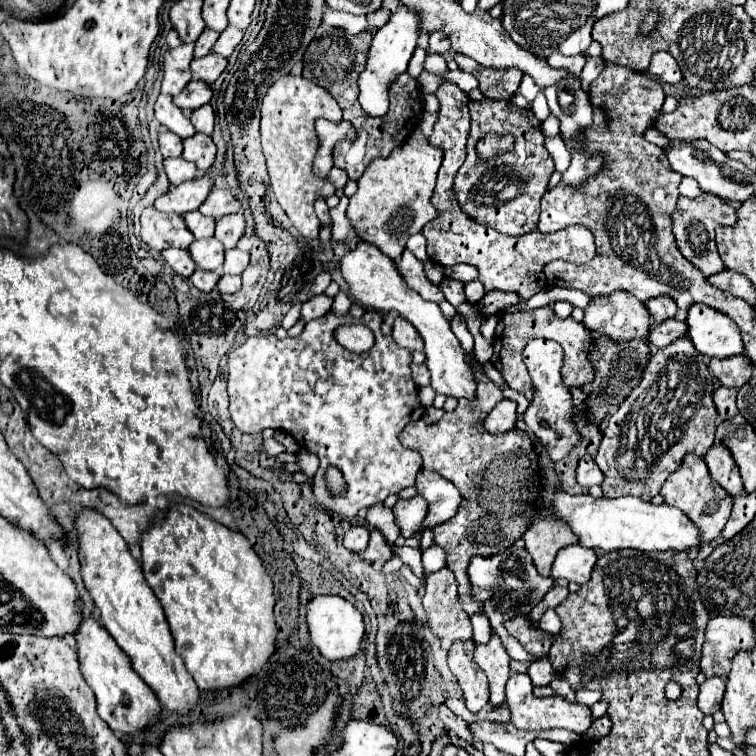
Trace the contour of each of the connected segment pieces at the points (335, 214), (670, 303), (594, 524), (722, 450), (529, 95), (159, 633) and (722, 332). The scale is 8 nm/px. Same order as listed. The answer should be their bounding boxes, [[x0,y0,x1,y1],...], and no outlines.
[[330,195,356,241],[646,295,678,323],[552,489,698,551],[704,443,744,497],[518,75,540,103],[74,507,200,711],[686,305,746,359]]

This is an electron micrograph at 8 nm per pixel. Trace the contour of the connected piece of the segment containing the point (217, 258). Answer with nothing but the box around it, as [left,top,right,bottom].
[188,237,224,271]

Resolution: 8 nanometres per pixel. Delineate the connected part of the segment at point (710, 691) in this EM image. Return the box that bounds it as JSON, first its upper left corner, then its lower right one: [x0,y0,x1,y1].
[698,677,724,715]

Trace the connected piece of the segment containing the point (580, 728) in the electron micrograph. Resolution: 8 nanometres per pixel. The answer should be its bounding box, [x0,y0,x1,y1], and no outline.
[508,673,592,735]

